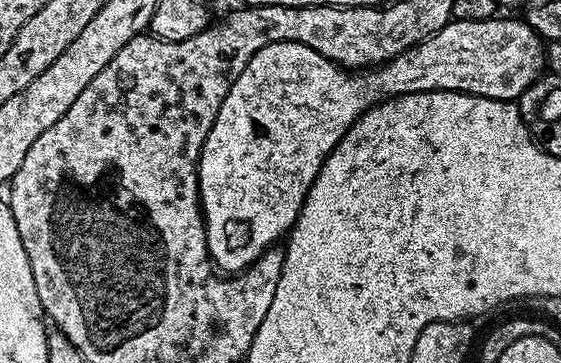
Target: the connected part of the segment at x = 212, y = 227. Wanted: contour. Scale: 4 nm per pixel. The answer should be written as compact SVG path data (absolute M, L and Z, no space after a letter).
M497 18L486 22L458 22L451 19L446 26L442 26L442 30L438 30L422 43L415 44L410 50L390 58L384 64L377 64L375 68L363 70L342 68L330 58L318 54L316 48L306 46L297 40L274 42L262 46L262 50L258 50L258 54L254 54L254 58L250 58L250 62L246 62L246 70L242 70L242 74L238 74L238 82L234 82L234 86L230 86L230 94L226 94L226 98L218 110L218 118L214 118L214 126L210 126L210 134L206 134L206 142L202 142L200 161L196 164L198 186L200 187L200 209L204 212L204 233L208 243L208 257L212 259L213 265L221 273L235 274L243 272L264 251L273 247L277 242L283 241L291 232L296 219L300 217L302 202L306 202L306 194L310 190L310 186L314 186L314 178L320 167L326 162L326 158L334 150L334 146L338 146L338 142L346 134L346 130L350 130L353 122L364 112L369 112L375 104L381 104L384 100L391 100L392 97L401 96L407 92L461 92L471 96L516 102L534 81L540 79L545 68L545 41L541 40L540 35L520 18L516 18L516 20Z

